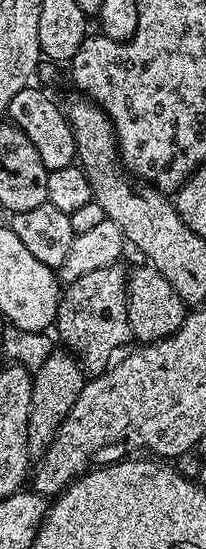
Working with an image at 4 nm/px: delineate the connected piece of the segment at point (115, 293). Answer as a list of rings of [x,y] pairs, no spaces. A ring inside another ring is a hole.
[[[116,263],[101,267],[99,271],[89,271],[89,275],[81,275],[62,290],[59,299],[54,328],[59,329],[59,337],[63,340],[62,348],[75,355],[83,353],[81,364],[91,375],[104,372],[116,356],[115,349],[122,350],[122,345],[132,340],[127,318],[129,273],[121,266],[122,264]]]

